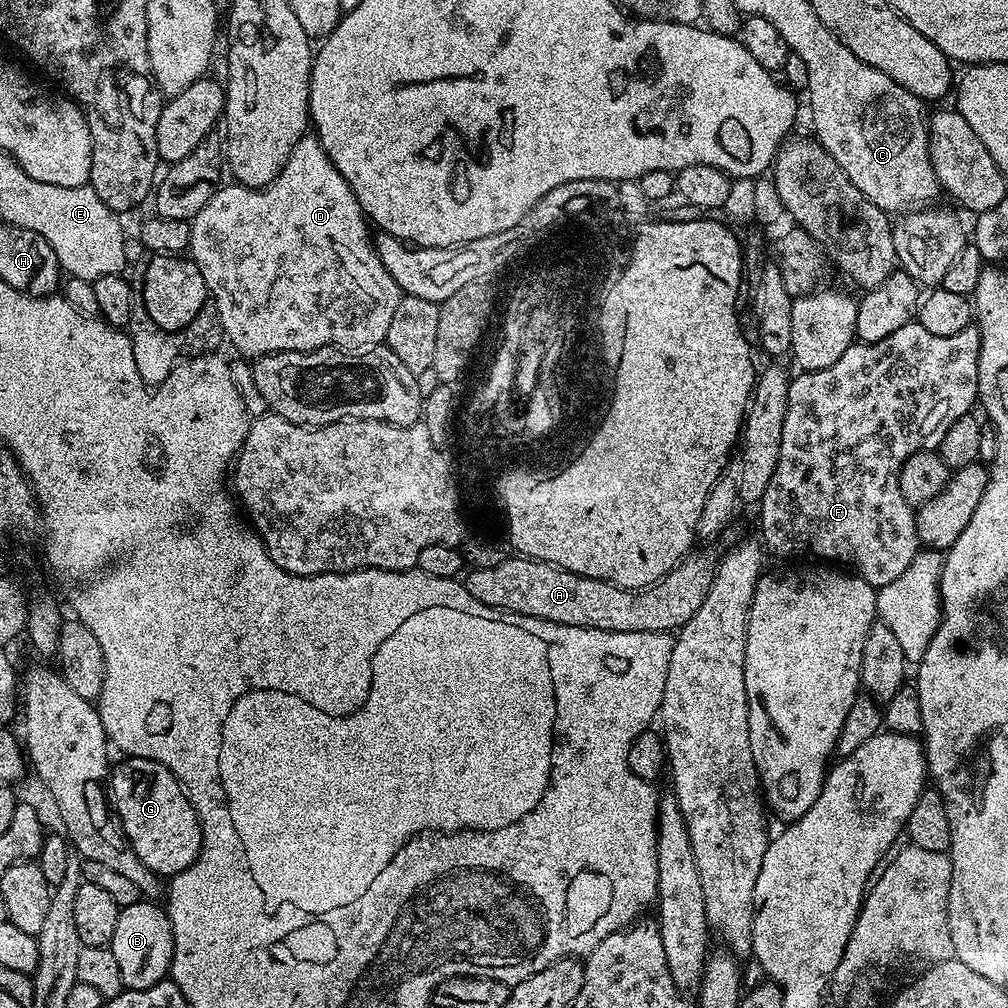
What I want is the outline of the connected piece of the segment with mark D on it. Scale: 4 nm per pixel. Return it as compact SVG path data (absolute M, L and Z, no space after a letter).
M305 134L292 147L286 166L278 174L278 178L274 178L274 182L270 182L265 188L247 188L245 184L235 182L228 182L217 188L214 198L210 198L210 202L206 202L206 206L202 206L202 210L198 210L198 214L190 221L188 248L191 260L198 266L198 270L202 270L202 278L208 287L210 300L217 306L227 343L232 343L240 351L237 353L244 358L255 358L275 352L313 352L329 346L341 350L367 350L383 345L402 293L394 278L386 274L386 266L382 266L378 258L374 236L371 231L368 233L368 228L370 229L370 221L364 215L358 198L354 198L354 190L350 190L346 178L338 174L334 162L330 162L326 150L322 150L320 139L314 134Z

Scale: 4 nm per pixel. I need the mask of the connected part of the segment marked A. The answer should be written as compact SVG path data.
M700 551L698 553L688 554L676 564L674 570L668 572L663 578L656 584L652 584L650 588L646 589L629 589L618 587L616 584L607 583L605 580L586 578L584 575L574 574L572 571L566 571L564 568L554 567L550 563L544 563L541 560L534 560L528 557L521 556L509 556L507 559L499 563L498 566L475 568L471 569L467 576L468 578L464 580L464 585L467 592L472 598L477 598L480 602L481 607L487 609L506 609L508 612L517 612L520 616L530 616L536 617L539 620L552 621L558 625L568 625L568 626L582 626L583 628L592 629L610 629L613 632L620 633L644 633L644 632L672 632L678 630L684 626L686 622L694 616L695 611L702 606L703 599L709 593L710 586L712 585L713 574L715 572L716 560L713 556L710 557L706 555L706 552Z

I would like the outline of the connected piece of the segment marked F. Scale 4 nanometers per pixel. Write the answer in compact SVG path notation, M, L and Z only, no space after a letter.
M913 322L902 326L902 330L894 330L894 334L890 334L890 338L882 338L882 342L852 343L846 350L846 354L842 354L842 358L838 358L834 366L826 366L826 370L800 372L793 375L788 386L786 423L782 426L782 454L778 458L774 478L770 478L770 486L766 486L766 494L758 505L761 532L759 535L767 551L777 552L780 556L800 556L803 552L808 556L821 556L824 559L821 561L835 562L837 565L854 570L855 575L861 576L874 589L886 586L886 582L894 582L894 578L898 578L898 574L902 574L906 566L914 562L916 553L922 548L916 529L916 513L913 505L908 504L906 498L902 498L900 467L906 462L906 458L910 458L910 454L921 451L927 445L924 444L927 440L935 441L941 435L942 429L950 427L955 420L973 411L978 400L979 357L979 327L969 326L958 330L958 334L939 336L930 334L930 330L923 328L919 322Z

